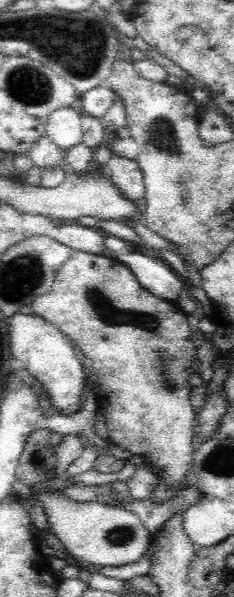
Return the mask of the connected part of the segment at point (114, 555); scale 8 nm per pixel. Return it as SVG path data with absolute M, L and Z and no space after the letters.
M60 492L36 495L41 502L53 534L63 542L65 550L76 559L100 567L121 567L138 562L152 549L152 533L134 512L100 502L75 502Z

